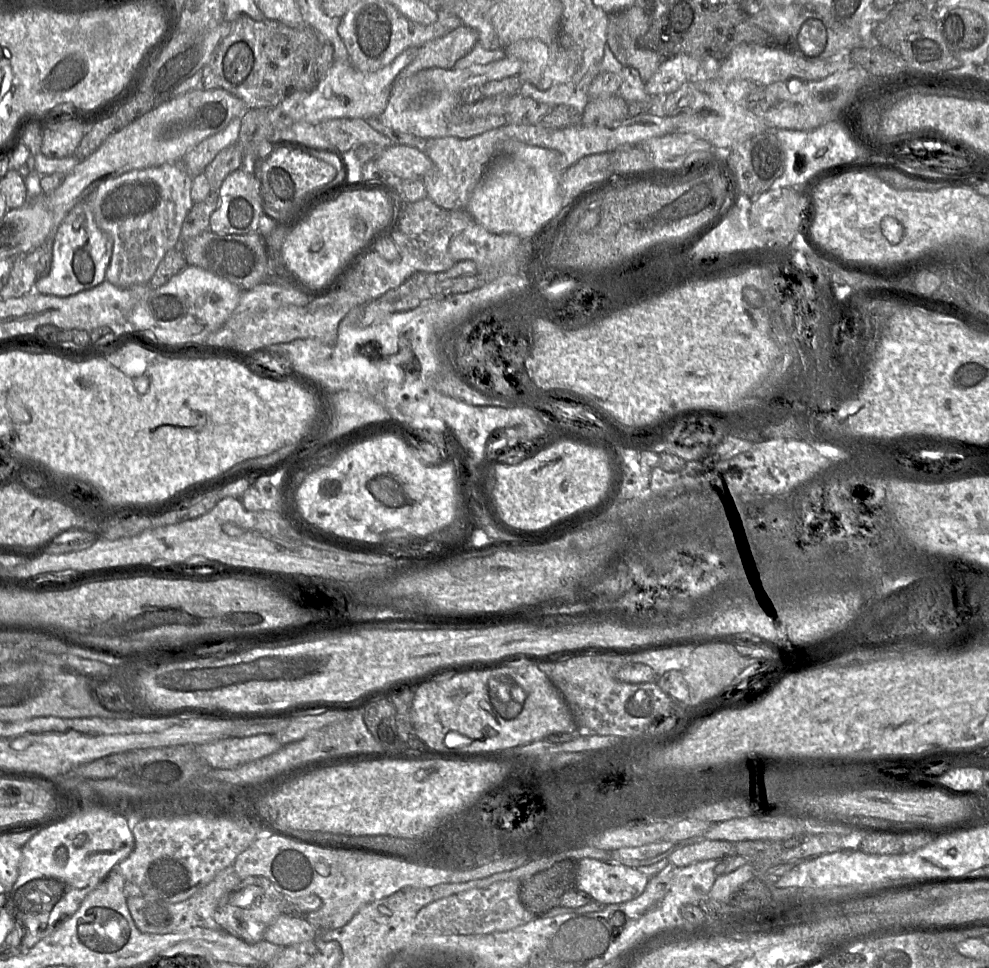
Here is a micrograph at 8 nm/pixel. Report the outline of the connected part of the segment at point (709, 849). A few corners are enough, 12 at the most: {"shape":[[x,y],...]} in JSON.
{"shape":[[705,839],[677,848],[668,861],[685,867],[735,854],[734,842]]}

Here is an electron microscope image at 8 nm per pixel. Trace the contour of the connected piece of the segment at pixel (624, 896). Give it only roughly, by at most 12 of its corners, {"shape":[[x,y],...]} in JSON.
{"shape":[[593,858],[578,863],[577,889],[604,905],[637,898],[644,873]]}

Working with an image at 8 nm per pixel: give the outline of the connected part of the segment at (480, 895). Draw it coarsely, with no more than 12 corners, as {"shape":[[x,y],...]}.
{"shape":[[500,880],[434,900],[417,933],[489,934],[537,915]]}

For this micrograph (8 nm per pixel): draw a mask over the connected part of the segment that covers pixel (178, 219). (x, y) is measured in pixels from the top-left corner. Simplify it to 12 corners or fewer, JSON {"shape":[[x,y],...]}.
{"shape":[[184,167],[95,184],[84,199],[112,238],[105,280],[148,284],[193,206]]}

